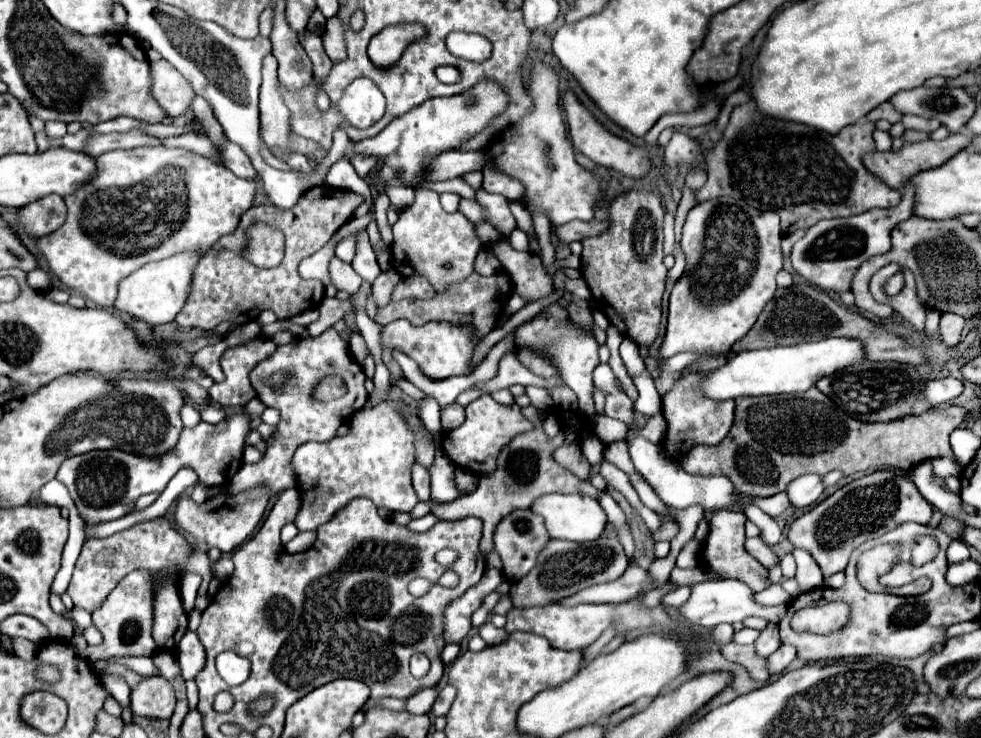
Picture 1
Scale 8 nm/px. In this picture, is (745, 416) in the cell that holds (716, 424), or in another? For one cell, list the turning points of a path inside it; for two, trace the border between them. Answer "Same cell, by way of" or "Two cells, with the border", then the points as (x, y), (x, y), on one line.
Two cells, with the border (681, 462), (682, 457), (694, 445), (717, 445), (720, 441), (724, 440), (724, 437), (730, 432), (732, 425), (734, 425), (735, 400)

